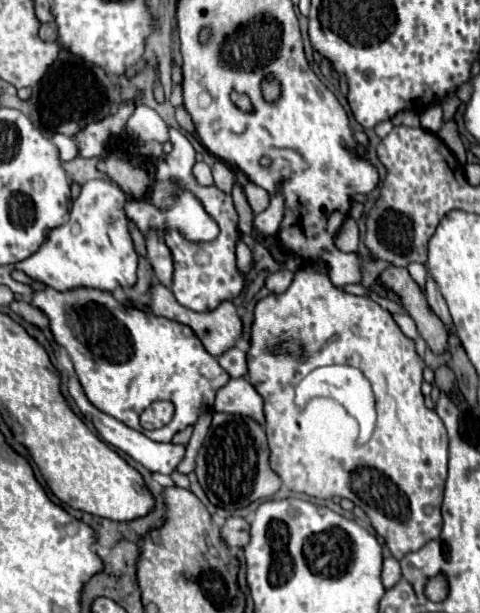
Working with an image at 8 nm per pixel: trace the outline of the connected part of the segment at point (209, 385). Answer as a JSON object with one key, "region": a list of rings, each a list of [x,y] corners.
{"region":[[[44,287],[42,291],[32,291],[30,303],[38,307],[50,321],[50,331],[54,341],[68,351],[68,357],[74,363],[74,371],[80,379],[80,385],[90,399],[90,403],[112,415],[114,419],[122,421],[124,425],[142,431],[140,427],[140,413],[154,401],[172,401],[174,403],[174,417],[162,429],[154,429],[144,433],[152,441],[170,441],[172,435],[182,431],[188,425],[194,425],[196,419],[212,411],[214,397],[224,383],[228,383],[230,375],[220,367],[218,359],[210,355],[196,333],[182,323],[170,321],[166,317],[158,317],[154,313],[144,313],[132,305],[120,303],[110,291],[90,289],[90,287],[76,287],[70,291],[56,291],[52,287]]]}

